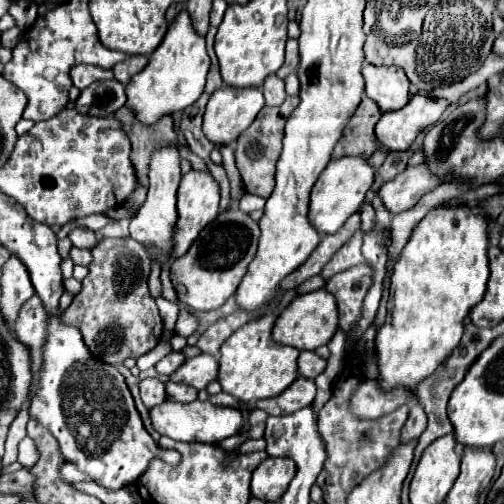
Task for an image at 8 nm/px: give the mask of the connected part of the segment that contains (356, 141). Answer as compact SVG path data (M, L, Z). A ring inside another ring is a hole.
M364 96L364 100L358 104L354 116L348 120L342 138L336 142L334 158L342 158L342 156L360 156L360 158L368 158L374 150L374 126L380 120L382 112L378 108L378 104L374 100L370 100L368 96Z

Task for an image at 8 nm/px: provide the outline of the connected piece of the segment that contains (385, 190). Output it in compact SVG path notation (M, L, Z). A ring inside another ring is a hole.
M420 162L416 166L408 166L402 174L382 184L380 196L384 200L384 206L396 214L412 208L426 192L438 188L440 184L442 180L436 180L436 176L428 172L428 164Z

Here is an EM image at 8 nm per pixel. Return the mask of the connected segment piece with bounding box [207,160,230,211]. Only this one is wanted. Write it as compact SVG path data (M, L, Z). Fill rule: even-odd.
M211 160L207 162L210 173L220 186L220 209L225 211L230 202L230 182L222 165L214 164Z

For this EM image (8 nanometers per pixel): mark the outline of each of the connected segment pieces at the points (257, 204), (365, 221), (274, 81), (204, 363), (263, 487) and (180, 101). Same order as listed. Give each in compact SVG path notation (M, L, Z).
M244 194L242 196L242 200L240 200L240 210L242 212L254 212L254 210L262 210L264 208L264 198L260 198L260 196L256 196L256 194Z
M365 199L360 208L360 212L362 212L362 230L366 232L366 230L370 230L370 228L374 226L374 208L372 208L372 204Z
M274 74L268 76L268 80L264 80L262 92L264 92L264 98L266 98L266 106L280 106L286 98L284 82L280 82Z
M198 354L194 358L188 358L172 376L172 382L182 382L188 386L194 386L198 390L206 388L210 380L216 380L218 362L210 354Z
M266 458L252 476L252 496L278 502L294 478L296 464L288 458Z
M182 10L168 26L168 32L160 46L152 52L148 66L138 72L126 86L126 104L136 112L140 122L154 124L164 114L180 112L200 98L200 94L204 92L208 68L210 56L206 52L206 38L192 28L192 18Z

